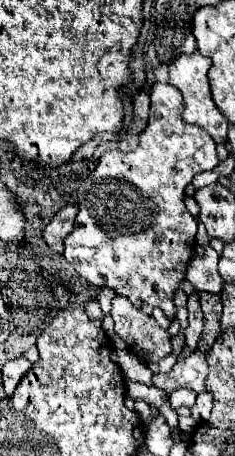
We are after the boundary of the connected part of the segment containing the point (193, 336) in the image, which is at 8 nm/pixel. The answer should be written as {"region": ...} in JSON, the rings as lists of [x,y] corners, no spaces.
{"region":[[[196,290],[188,296],[188,328],[184,330],[186,344],[190,350],[196,350],[200,332],[202,332],[202,310],[200,310],[200,298]]]}

